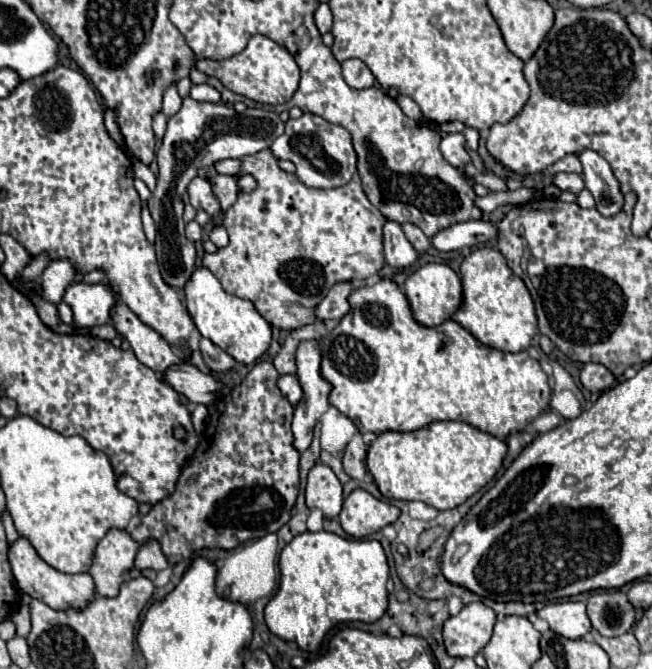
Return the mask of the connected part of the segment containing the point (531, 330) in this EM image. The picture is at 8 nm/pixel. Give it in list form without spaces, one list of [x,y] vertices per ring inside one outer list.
[[[479,248],[471,252],[461,262],[461,282],[463,306],[453,314],[453,320],[487,346],[505,352],[527,350],[537,332],[537,316],[525,282],[507,266],[505,256],[495,248]]]

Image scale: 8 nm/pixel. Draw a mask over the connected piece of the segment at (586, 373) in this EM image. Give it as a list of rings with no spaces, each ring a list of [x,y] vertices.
[[[587,362],[579,372],[579,380],[589,392],[603,392],[615,384],[615,376],[601,364]]]

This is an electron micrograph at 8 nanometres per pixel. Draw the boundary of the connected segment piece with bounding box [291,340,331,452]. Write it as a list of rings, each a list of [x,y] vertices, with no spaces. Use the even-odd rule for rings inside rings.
[[[317,340],[303,342],[297,350],[297,378],[303,388],[303,400],[297,404],[291,424],[291,432],[295,436],[295,448],[299,452],[309,448],[313,428],[319,416],[329,408],[331,384],[323,380],[319,366],[321,366],[319,342]]]

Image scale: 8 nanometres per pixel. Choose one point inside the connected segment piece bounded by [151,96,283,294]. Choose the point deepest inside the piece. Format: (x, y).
(201, 133)

